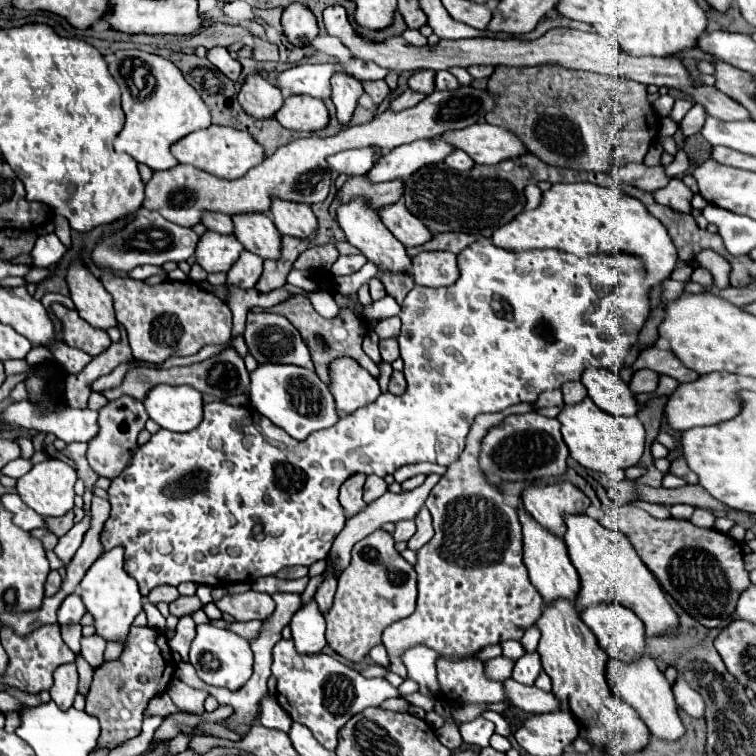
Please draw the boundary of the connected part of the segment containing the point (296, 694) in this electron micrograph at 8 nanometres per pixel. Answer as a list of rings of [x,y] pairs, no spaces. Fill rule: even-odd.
[[[279,640],[273,648],[273,676],[277,678],[277,702],[281,708],[293,718],[311,730],[315,740],[327,748],[335,750],[337,746],[337,732],[349,722],[351,716],[359,714],[369,706],[379,706],[387,698],[403,698],[413,706],[431,712],[435,700],[415,692],[415,694],[399,694],[385,678],[363,678],[357,670],[341,664],[339,660],[327,654],[299,654],[293,646],[293,640]]]

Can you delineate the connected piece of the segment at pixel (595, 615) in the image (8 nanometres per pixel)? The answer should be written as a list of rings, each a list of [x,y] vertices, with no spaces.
[[[615,602],[589,606],[581,612],[581,618],[611,658],[633,662],[643,654],[645,626],[627,606]]]

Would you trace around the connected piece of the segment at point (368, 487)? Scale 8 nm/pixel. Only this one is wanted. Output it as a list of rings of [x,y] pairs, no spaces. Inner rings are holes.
[[[367,476],[367,482],[365,482],[365,502],[373,502],[377,500],[379,496],[383,496],[387,492],[387,484],[383,478],[379,476]]]

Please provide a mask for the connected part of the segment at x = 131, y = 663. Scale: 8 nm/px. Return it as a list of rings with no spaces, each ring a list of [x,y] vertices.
[[[131,628],[127,638],[127,646],[121,652],[119,660],[103,662],[95,668],[93,684],[87,696],[87,714],[97,714],[101,722],[101,736],[99,748],[113,750],[125,744],[129,738],[141,734],[141,718],[149,704],[149,700],[157,694],[163,694],[173,680],[175,662],[171,658],[171,650],[167,646],[165,634],[153,628]]]

